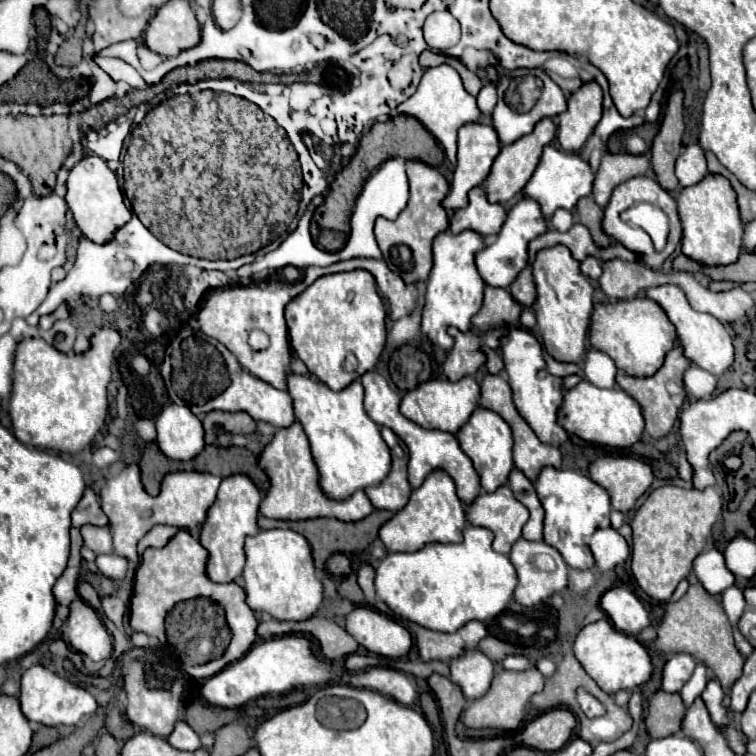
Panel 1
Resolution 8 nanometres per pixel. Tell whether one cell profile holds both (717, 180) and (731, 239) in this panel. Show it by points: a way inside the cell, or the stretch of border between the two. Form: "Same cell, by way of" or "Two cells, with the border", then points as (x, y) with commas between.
Same cell, by way of (717, 212)

